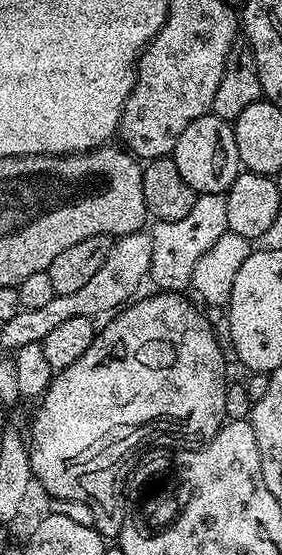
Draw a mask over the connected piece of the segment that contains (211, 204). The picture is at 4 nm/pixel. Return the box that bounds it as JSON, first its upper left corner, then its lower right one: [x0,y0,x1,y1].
[149,194,228,292]

